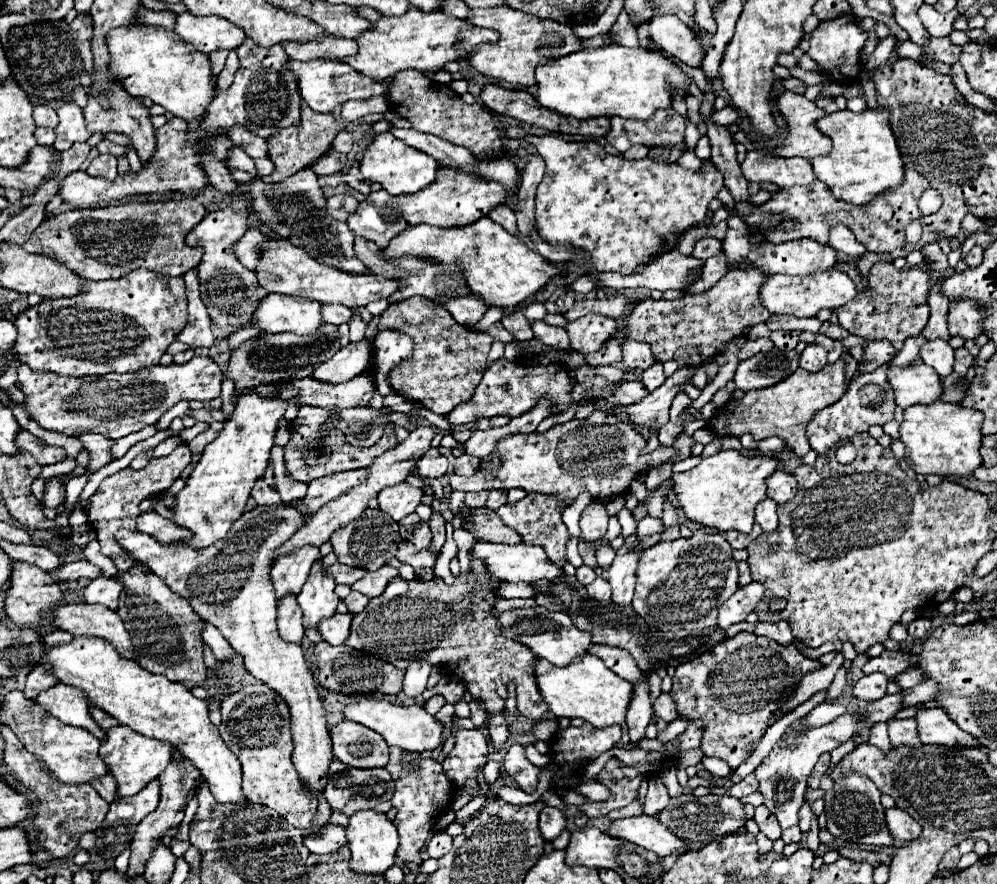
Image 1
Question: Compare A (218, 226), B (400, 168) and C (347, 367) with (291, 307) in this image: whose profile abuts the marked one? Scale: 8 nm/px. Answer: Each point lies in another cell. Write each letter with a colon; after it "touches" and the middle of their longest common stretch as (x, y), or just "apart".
A: touches (256, 308)
B: apart
C: apart

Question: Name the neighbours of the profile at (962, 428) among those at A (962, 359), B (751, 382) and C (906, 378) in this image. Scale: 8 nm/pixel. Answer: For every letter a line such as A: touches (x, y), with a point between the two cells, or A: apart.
A: apart
B: apart
C: touches (921, 403)

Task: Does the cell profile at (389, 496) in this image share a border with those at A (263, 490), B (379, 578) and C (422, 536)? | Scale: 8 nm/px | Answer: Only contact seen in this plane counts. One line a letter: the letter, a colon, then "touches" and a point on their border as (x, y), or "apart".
A: apart
B: apart
C: touches (406, 515)

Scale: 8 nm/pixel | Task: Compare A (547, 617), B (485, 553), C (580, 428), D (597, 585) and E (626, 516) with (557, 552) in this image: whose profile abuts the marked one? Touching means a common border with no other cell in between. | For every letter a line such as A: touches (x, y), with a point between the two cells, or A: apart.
A: apart
B: touches (545, 554)
C: touches (550, 495)
D: apart
E: apart

